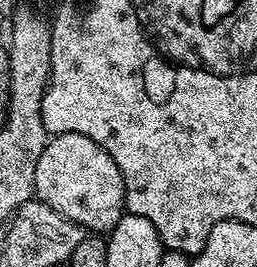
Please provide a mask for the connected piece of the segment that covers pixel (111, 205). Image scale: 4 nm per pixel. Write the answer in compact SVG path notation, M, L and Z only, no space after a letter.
M59 133L49 138L36 166L33 196L94 235L109 234L120 223L126 208L124 179L112 155L92 143L92 139L75 133Z

